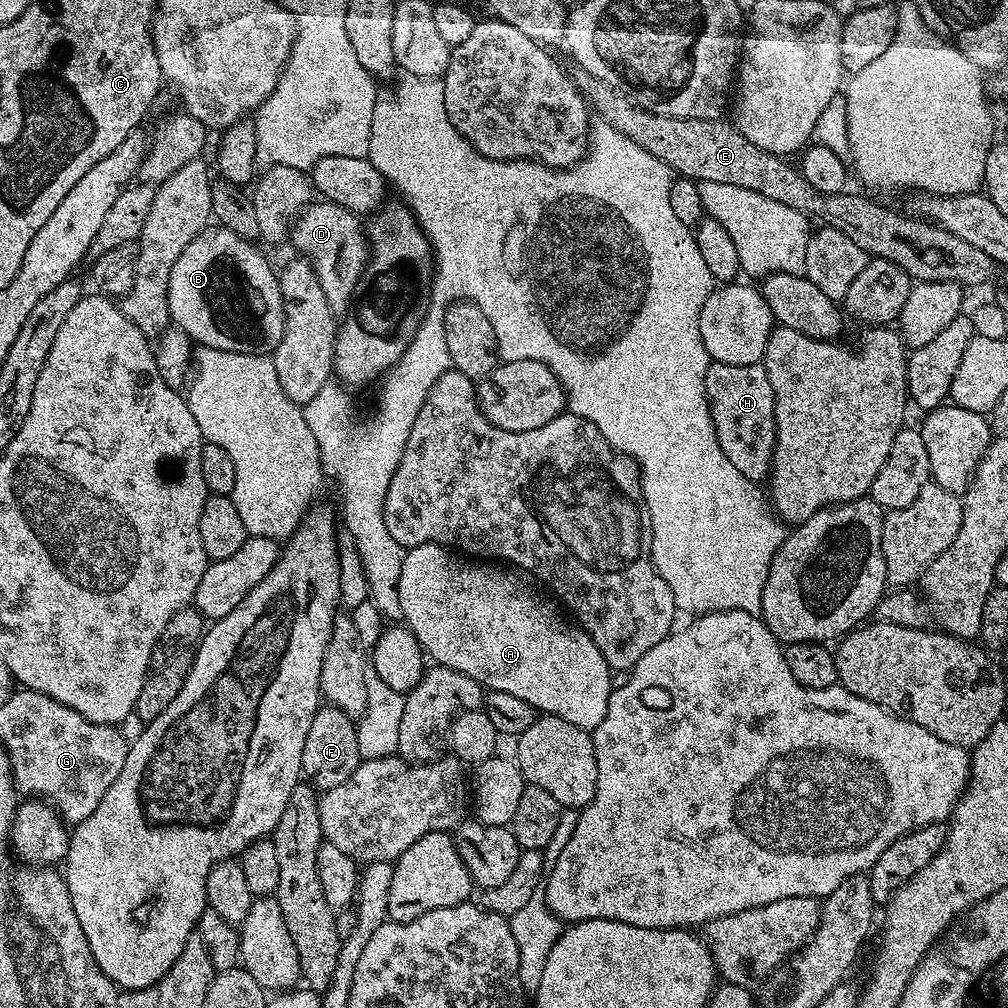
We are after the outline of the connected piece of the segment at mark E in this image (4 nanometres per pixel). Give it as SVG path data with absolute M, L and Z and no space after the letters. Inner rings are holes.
M587 74L575 77L577 88L584 94L584 99L600 107L599 115L612 124L616 130L622 130L630 142L638 142L642 150L650 150L654 158L662 158L666 166L672 168L677 177L697 182L722 182L726 186L742 186L742 190L754 190L754 194L762 194L766 198L774 198L774 202L782 202L794 210L798 210L804 216L820 219L819 223L826 228L842 230L846 238L851 238L870 258L894 262L907 274L913 282L954 282L961 286L968 284L984 284L995 272L998 272L997 264L978 246L971 242L958 238L958 234L950 234L950 230L942 230L939 224L932 224L929 220L917 218L915 215L903 216L868 196L855 196L852 190L845 190L833 196L824 196L803 176L801 169L785 157L775 156L759 146L754 146L746 134L737 130L735 123L727 119L703 120L702 118L666 118L655 116L653 112L647 112L642 106L638 106L626 94L622 94L614 86L602 82L598 78Z

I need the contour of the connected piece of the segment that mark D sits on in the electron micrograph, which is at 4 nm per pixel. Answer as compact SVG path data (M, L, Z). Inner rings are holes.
M313 202L297 216L296 223L292 225L290 244L314 266L314 274L318 274L322 294L326 294L326 302L330 302L332 313L337 318L343 317L354 303L356 285L361 283L364 265L368 263L370 255L365 229L356 213L348 212L337 204Z

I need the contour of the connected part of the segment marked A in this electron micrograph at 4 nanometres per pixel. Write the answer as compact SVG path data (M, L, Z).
M443 544L414 546L405 551L404 561L402 562L402 578L398 578L398 602L402 602L402 620L407 629L412 632L414 638L417 639L417 642L420 643L423 654L429 661L446 666L450 670L458 670L462 674L474 678L488 692L514 694L514 698L522 698L526 702L530 702L530 706L535 708L537 713L561 716L566 722L570 722L574 726L594 730L600 725L602 718L606 718L606 706L610 702L614 691L614 683L612 684L613 669L609 668L602 650L598 650L598 646L594 646L594 642L588 637L587 632L573 623L571 619L568 619L569 621L563 620L560 617L561 609L551 599L548 601L539 592L541 589L535 583L532 583L532 585L527 584L527 582L532 583L525 579L519 571L513 570L511 567L501 566L496 562L477 562L475 559L465 558Z

